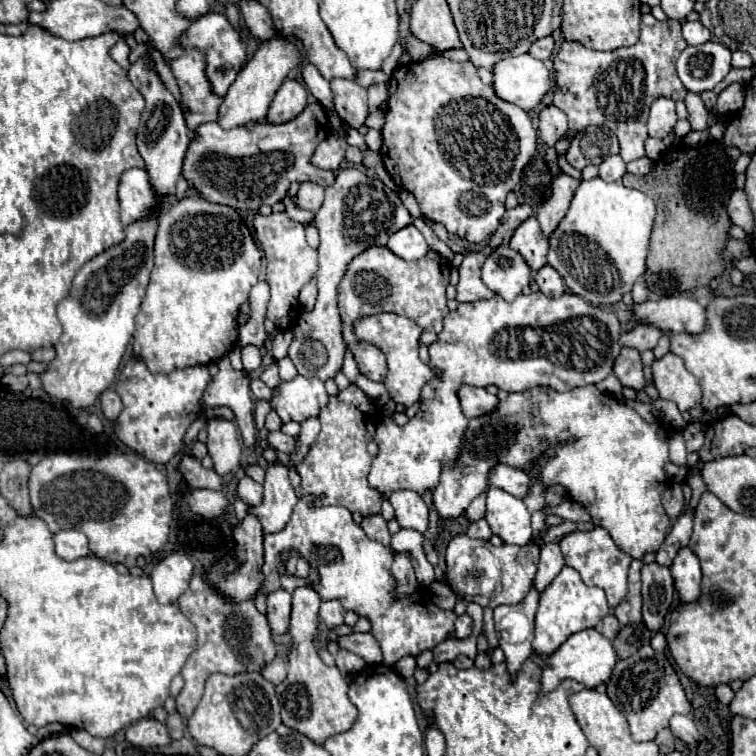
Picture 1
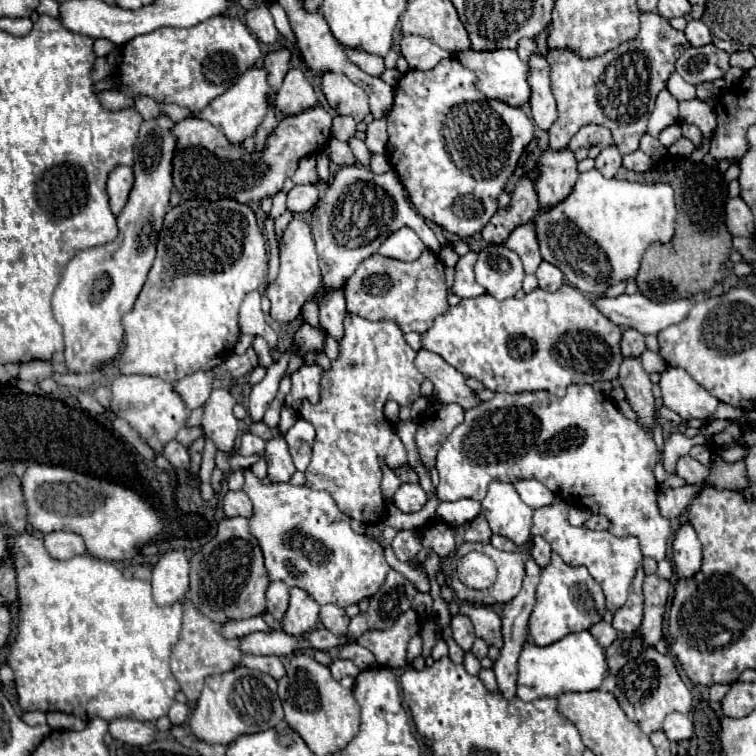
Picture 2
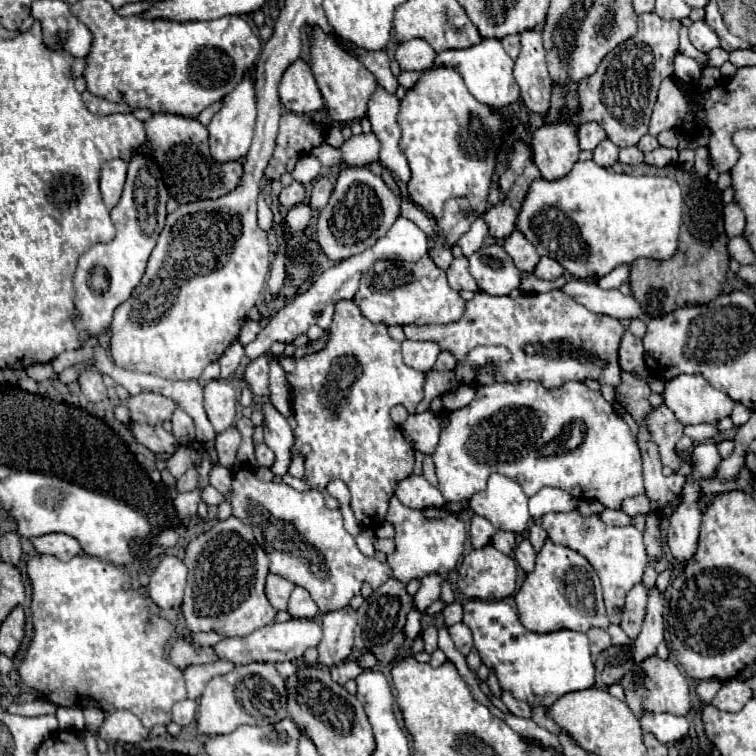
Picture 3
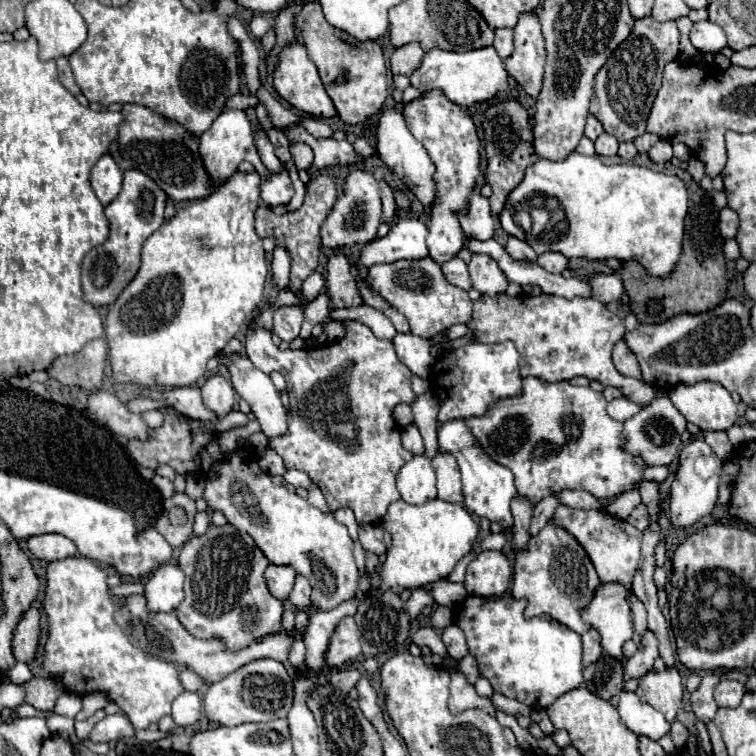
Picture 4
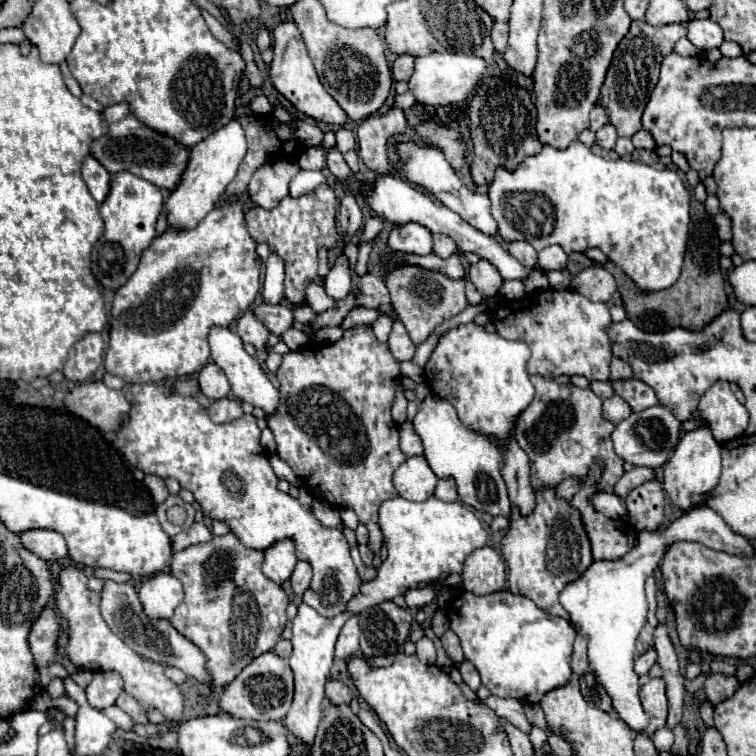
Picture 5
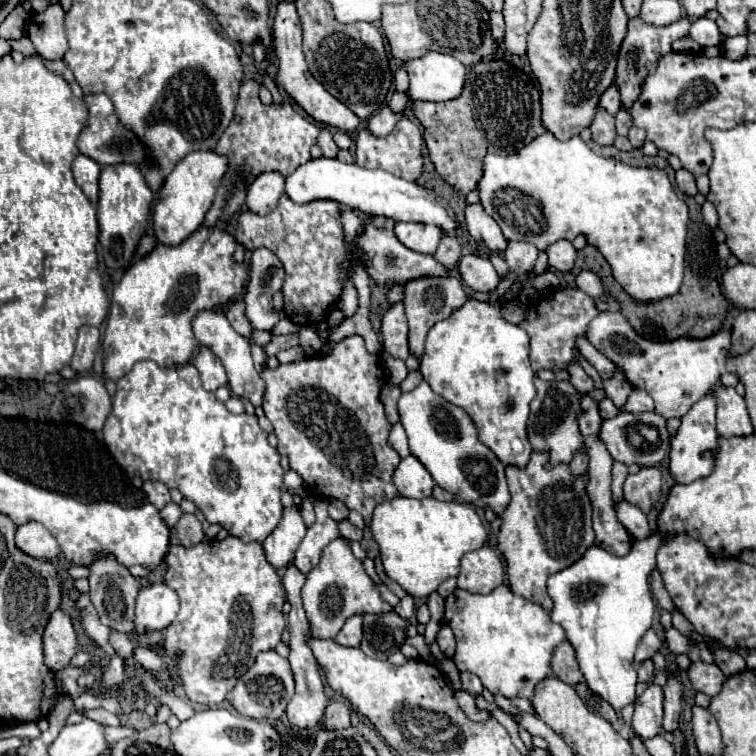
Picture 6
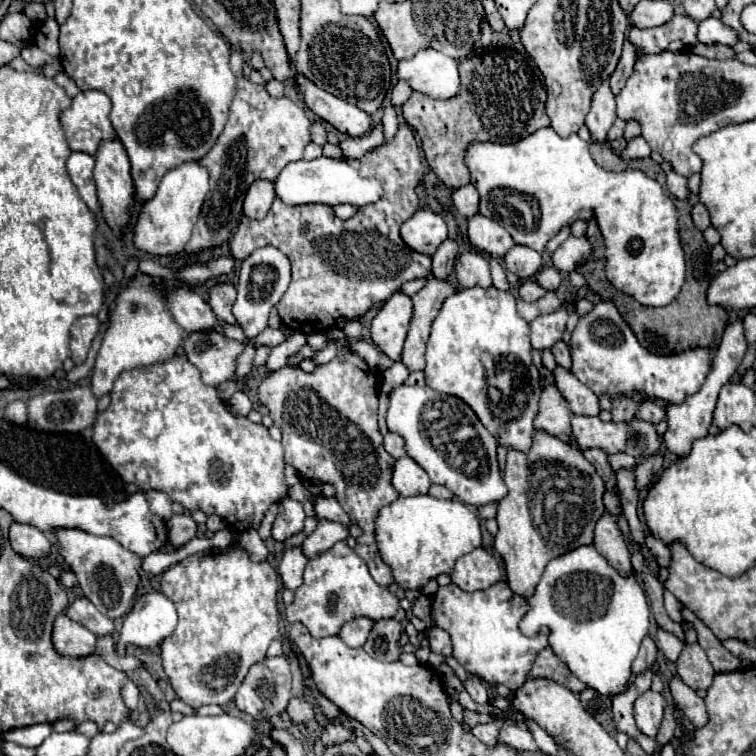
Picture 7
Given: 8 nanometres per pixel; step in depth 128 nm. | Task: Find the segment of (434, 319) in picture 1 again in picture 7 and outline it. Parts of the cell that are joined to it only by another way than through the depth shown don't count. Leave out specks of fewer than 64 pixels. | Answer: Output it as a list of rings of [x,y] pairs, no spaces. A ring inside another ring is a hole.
[[[430,276],[426,280],[426,286],[412,296],[414,314],[412,314],[410,330],[408,330],[404,352],[402,352],[402,362],[408,366],[410,372],[424,368],[424,350],[426,350],[430,326],[440,314],[444,300],[456,292],[458,288],[452,282]]]

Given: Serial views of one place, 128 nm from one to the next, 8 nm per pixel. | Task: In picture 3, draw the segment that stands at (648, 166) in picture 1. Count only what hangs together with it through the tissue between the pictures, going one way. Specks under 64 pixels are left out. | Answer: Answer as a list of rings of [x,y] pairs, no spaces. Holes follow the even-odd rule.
[[[636,146],[622,148],[620,150],[620,162],[624,162],[624,164],[642,164],[644,162],[644,154]]]

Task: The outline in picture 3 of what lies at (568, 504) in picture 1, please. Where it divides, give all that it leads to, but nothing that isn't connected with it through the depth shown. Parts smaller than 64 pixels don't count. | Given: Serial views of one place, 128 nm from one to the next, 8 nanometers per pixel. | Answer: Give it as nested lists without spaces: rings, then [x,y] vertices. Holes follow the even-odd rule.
[[[490,476],[488,478],[488,486],[484,492],[478,492],[470,498],[470,508],[484,516],[486,520],[492,522],[492,526],[496,530],[506,530],[506,532],[514,532],[514,534],[524,534],[530,526],[530,514],[528,514],[528,498],[524,494],[524,490],[520,488],[520,484],[516,484],[516,480],[508,480],[506,476]]]

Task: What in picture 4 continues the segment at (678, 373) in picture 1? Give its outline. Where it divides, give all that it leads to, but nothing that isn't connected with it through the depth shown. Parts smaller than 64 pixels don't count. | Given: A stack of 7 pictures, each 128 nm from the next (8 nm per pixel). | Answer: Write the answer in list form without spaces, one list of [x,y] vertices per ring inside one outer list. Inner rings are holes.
[[[714,382],[678,384],[670,392],[674,408],[702,430],[728,430],[736,422],[736,404],[730,392]]]

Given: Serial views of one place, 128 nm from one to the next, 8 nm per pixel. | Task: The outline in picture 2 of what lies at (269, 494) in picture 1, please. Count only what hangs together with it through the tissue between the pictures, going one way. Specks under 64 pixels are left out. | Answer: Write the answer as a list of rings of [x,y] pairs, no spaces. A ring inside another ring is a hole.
[[[280,434],[276,440],[266,442],[266,454],[264,456],[266,456],[266,464],[268,464],[268,480],[272,484],[290,482],[296,468],[294,468],[294,462],[290,458],[284,434]],[[244,491],[226,492],[224,496],[224,514],[226,516],[244,516],[244,518],[252,518],[252,510],[249,506],[249,498]]]

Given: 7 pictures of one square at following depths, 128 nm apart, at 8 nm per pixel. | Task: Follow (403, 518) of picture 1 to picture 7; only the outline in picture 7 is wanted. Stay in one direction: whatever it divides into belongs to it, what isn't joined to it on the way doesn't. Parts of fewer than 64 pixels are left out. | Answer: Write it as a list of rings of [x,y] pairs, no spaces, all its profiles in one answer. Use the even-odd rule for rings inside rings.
[[[402,456],[402,458],[396,462],[396,466],[394,466],[392,486],[394,486],[402,496],[428,494],[430,478],[428,478],[428,474],[426,474],[410,456]]]

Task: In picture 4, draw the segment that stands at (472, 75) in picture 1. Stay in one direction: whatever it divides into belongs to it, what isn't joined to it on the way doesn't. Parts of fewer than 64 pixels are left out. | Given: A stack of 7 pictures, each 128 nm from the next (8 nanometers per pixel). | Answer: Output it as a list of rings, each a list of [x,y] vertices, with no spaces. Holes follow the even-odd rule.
[[[428,90],[424,96],[404,104],[404,118],[412,136],[426,148],[432,164],[436,166],[434,184],[436,198],[432,202],[432,220],[428,234],[430,258],[438,264],[452,260],[464,248],[464,232],[460,216],[468,214],[470,196],[476,190],[480,176],[480,136],[478,126],[470,112],[460,104],[448,100],[442,90]]]

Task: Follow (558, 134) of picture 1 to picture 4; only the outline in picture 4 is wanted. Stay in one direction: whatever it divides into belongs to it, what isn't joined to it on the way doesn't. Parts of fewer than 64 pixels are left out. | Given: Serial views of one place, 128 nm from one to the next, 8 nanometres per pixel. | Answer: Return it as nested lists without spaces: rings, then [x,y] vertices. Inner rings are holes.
[[[534,12],[520,16],[514,28],[514,52],[504,62],[508,74],[524,88],[528,96],[536,100],[542,90],[546,48],[540,22]]]

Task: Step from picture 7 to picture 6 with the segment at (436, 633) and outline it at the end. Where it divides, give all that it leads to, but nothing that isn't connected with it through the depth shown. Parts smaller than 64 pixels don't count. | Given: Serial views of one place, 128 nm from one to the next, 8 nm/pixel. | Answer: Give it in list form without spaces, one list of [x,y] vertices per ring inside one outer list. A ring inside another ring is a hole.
[[[442,626],[442,628],[440,628],[440,632],[438,632],[438,636],[436,636],[436,640],[438,640],[440,650],[442,650],[448,658],[452,658],[452,656],[454,656],[454,652],[456,652],[456,640],[454,640],[452,630],[450,630],[448,626]]]

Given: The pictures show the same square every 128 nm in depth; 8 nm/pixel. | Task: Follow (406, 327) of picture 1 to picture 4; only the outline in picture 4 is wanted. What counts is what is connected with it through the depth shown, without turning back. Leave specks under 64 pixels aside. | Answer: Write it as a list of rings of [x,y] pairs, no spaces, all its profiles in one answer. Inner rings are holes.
[[[344,254],[332,256],[328,260],[326,268],[326,294],[330,298],[328,310],[340,310],[340,308],[356,308],[364,304],[360,288],[350,274],[350,262]],[[342,320],[346,334],[342,340],[328,346],[314,346],[304,350],[280,350],[268,330],[256,330],[246,334],[246,354],[254,366],[264,372],[280,372],[288,384],[290,410],[288,410],[288,434],[270,440],[286,468],[302,470],[322,490],[326,504],[332,512],[338,508],[352,508],[358,524],[380,524],[388,506],[400,498],[396,488],[396,476],[400,468],[412,460],[412,452],[402,446],[402,432],[396,428],[392,410],[396,404],[412,404],[418,396],[412,390],[412,372],[398,360],[394,344],[380,340],[374,332],[358,320]]]

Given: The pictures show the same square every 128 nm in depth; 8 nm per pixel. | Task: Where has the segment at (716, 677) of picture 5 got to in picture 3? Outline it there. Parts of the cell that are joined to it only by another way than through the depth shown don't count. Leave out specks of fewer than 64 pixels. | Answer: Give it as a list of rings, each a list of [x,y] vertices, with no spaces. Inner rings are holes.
[[[728,680],[714,696],[712,704],[724,712],[740,712],[748,700],[754,698],[754,690],[742,680]]]

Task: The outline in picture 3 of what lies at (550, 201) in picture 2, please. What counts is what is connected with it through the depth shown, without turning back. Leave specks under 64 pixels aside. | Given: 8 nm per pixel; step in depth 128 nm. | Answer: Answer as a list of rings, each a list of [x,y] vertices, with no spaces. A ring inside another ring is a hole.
[[[570,120],[544,124],[532,136],[532,152],[544,180],[564,178],[578,162],[580,148],[576,144],[576,128]]]

